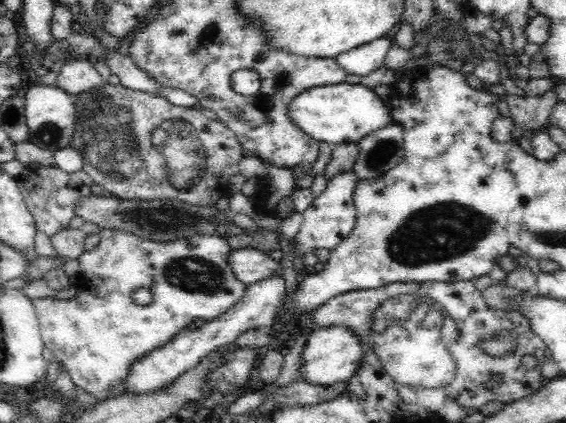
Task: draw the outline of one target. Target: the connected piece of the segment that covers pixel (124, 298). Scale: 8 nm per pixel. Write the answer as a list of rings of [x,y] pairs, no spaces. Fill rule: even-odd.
[[[102,229],[98,245],[78,257],[79,287],[72,298],[38,297],[32,300],[44,347],[52,351],[54,359],[68,371],[73,384],[95,395],[103,402],[108,396],[124,393],[120,381],[125,380],[129,365],[147,356],[149,351],[161,348],[193,319],[211,321],[228,311],[245,295],[246,285],[237,279],[230,265],[228,255],[233,249],[226,237],[195,234],[189,238],[178,238],[169,242],[157,242],[135,236],[123,230]],[[141,287],[149,289],[152,299],[148,304],[137,305],[132,296]]]

